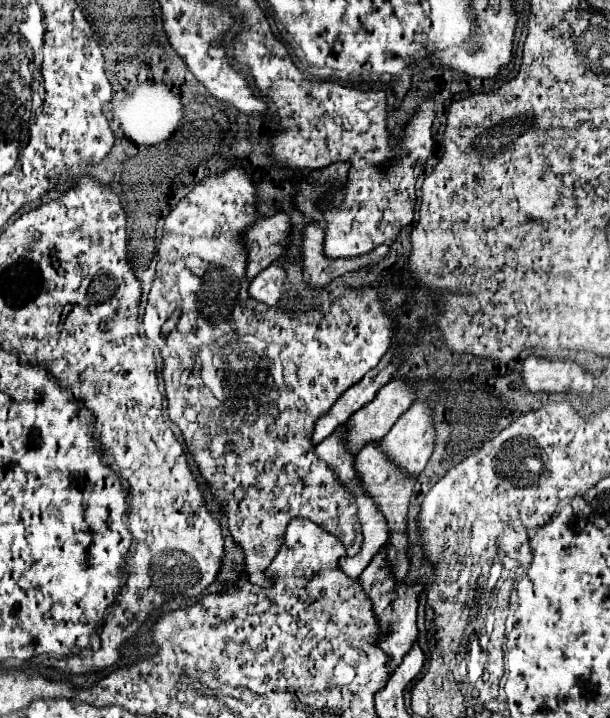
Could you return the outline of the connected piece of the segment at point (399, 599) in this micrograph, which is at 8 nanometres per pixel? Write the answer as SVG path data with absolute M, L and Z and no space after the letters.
M382 548L372 562L366 566L366 570L360 574L360 586L364 588L364 592L368 594L368 598L374 604L374 616L380 628L380 638L376 642L376 646L380 646L382 652L386 652L388 656L388 678L394 674L394 670L400 666L400 660L410 652L410 648L416 642L418 630L416 630L416 608L418 608L418 594L422 592L422 586L398 586L394 584L394 580L390 578L388 572L388 564L384 562L384 554L386 550Z

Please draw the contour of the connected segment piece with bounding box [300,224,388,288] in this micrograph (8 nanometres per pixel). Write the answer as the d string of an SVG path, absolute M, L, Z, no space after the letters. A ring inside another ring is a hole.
M308 224L302 230L302 246L300 246L300 258L302 258L302 270L308 274L308 284L312 288L324 288L334 278L360 270L368 264L378 262L388 252L388 246L376 246L372 252L356 258L338 258L330 260L322 254L322 242L324 242L324 230L316 224ZM308 228L312 228L308 232ZM308 232L308 234L306 234Z

